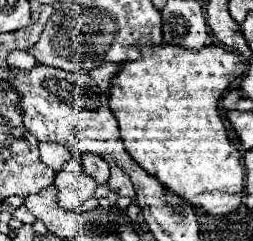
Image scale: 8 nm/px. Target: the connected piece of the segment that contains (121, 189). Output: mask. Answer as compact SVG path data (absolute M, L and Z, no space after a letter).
M111 165L111 177L107 181L107 185L117 191L119 195L129 195L129 197L135 197L135 189L133 189L133 183L129 179L129 175L119 169L119 165Z

